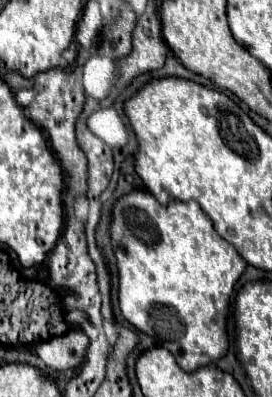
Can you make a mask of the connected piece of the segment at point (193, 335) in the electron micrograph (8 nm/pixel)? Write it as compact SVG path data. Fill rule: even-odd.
M133 190L119 198L113 206L109 236L117 260L119 306L123 318L137 330L151 336L157 346L167 348L177 358L177 364L187 372L195 372L197 368L219 360L227 352L227 304L233 286L243 274L247 262L231 244L215 234L213 224L201 206L195 200L179 202L175 198L163 206L153 198L153 194L145 190Z

